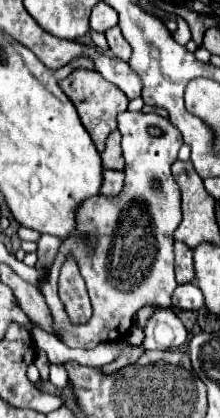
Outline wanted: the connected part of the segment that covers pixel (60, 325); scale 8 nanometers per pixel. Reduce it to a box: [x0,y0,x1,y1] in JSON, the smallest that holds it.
[39,111,181,349]

